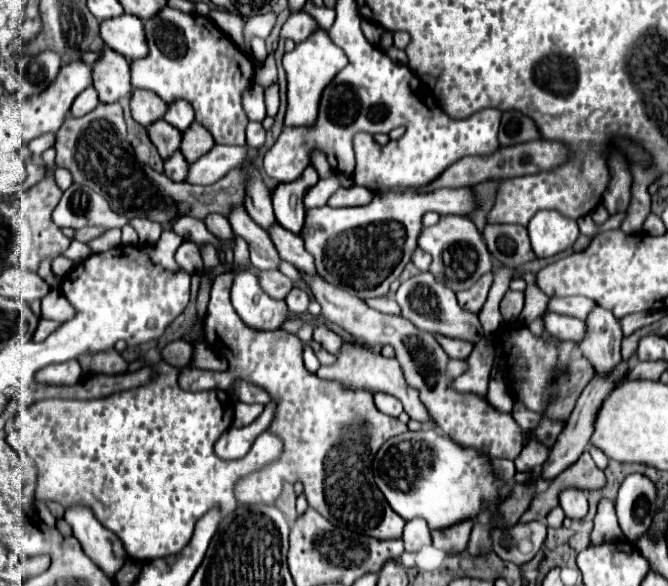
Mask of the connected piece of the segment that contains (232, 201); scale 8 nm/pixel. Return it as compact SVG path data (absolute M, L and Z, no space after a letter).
M116 102L114 104L98 104L92 112L88 112L82 118L68 116L56 134L58 136L56 146L54 146L56 148L56 166L70 170L76 184L84 184L84 186L100 192L100 196L104 196L108 200L110 208L126 218L140 216L140 218L148 218L148 220L154 220L160 224L168 222L174 216L194 216L198 220L204 220L204 216L208 216L212 212L228 216L230 206L242 204L244 192L246 192L246 178L240 170L228 172L216 184L210 184L210 186L192 186L192 184L184 184L184 182L172 182L172 180L168 180L168 176L138 162L132 148L124 142L124 134L126 134L126 122L122 116L122 108Z

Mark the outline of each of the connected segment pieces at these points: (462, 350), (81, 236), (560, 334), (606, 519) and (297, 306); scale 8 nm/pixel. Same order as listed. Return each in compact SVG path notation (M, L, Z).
M436 336L436 340L440 342L440 346L444 348L444 352L450 356L450 358L462 358L466 360L474 348L474 344L466 344L462 340L444 340L440 336Z
M86 226L86 228L76 230L74 240L78 240L78 242L88 242L88 240L92 240L92 238L100 236L102 232L104 232L104 228L92 228L92 226Z
M544 312L544 332L548 332L554 338L560 340L574 340L580 344L586 332L586 324L582 320L570 318L570 316L560 316L556 312Z
M602 500L598 504L598 514L594 518L594 530L590 534L590 542L602 544L602 542L616 542L616 540L624 540L624 536L616 520L614 504L610 500Z
M292 288L290 294L286 296L286 304L292 312L306 312L308 304L310 304L310 296L302 290L302 288Z

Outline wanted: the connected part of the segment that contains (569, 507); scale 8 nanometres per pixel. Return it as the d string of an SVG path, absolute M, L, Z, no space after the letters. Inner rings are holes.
M568 488L560 494L560 508L570 520L582 520L588 514L586 492L578 492L576 488Z

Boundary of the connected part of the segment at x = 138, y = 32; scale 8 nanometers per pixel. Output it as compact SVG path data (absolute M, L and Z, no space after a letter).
M132 14L102 20L100 36L108 48L120 52L126 60L148 54L148 46L144 44L144 24Z

